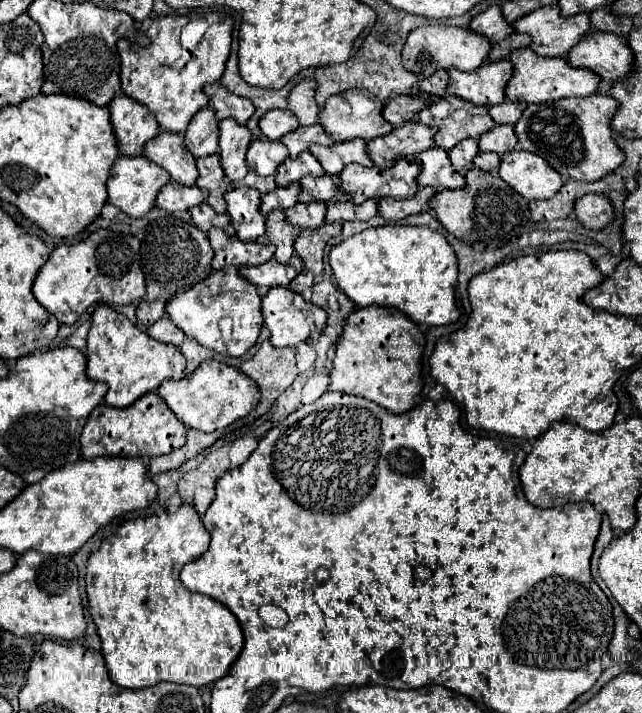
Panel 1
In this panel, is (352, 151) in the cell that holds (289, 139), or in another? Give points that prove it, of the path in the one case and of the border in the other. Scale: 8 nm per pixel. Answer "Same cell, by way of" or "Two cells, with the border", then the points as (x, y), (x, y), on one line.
Two cells, with the border (308, 150), (312, 145), (315, 144), (329, 147), (334, 145), (335, 142)

